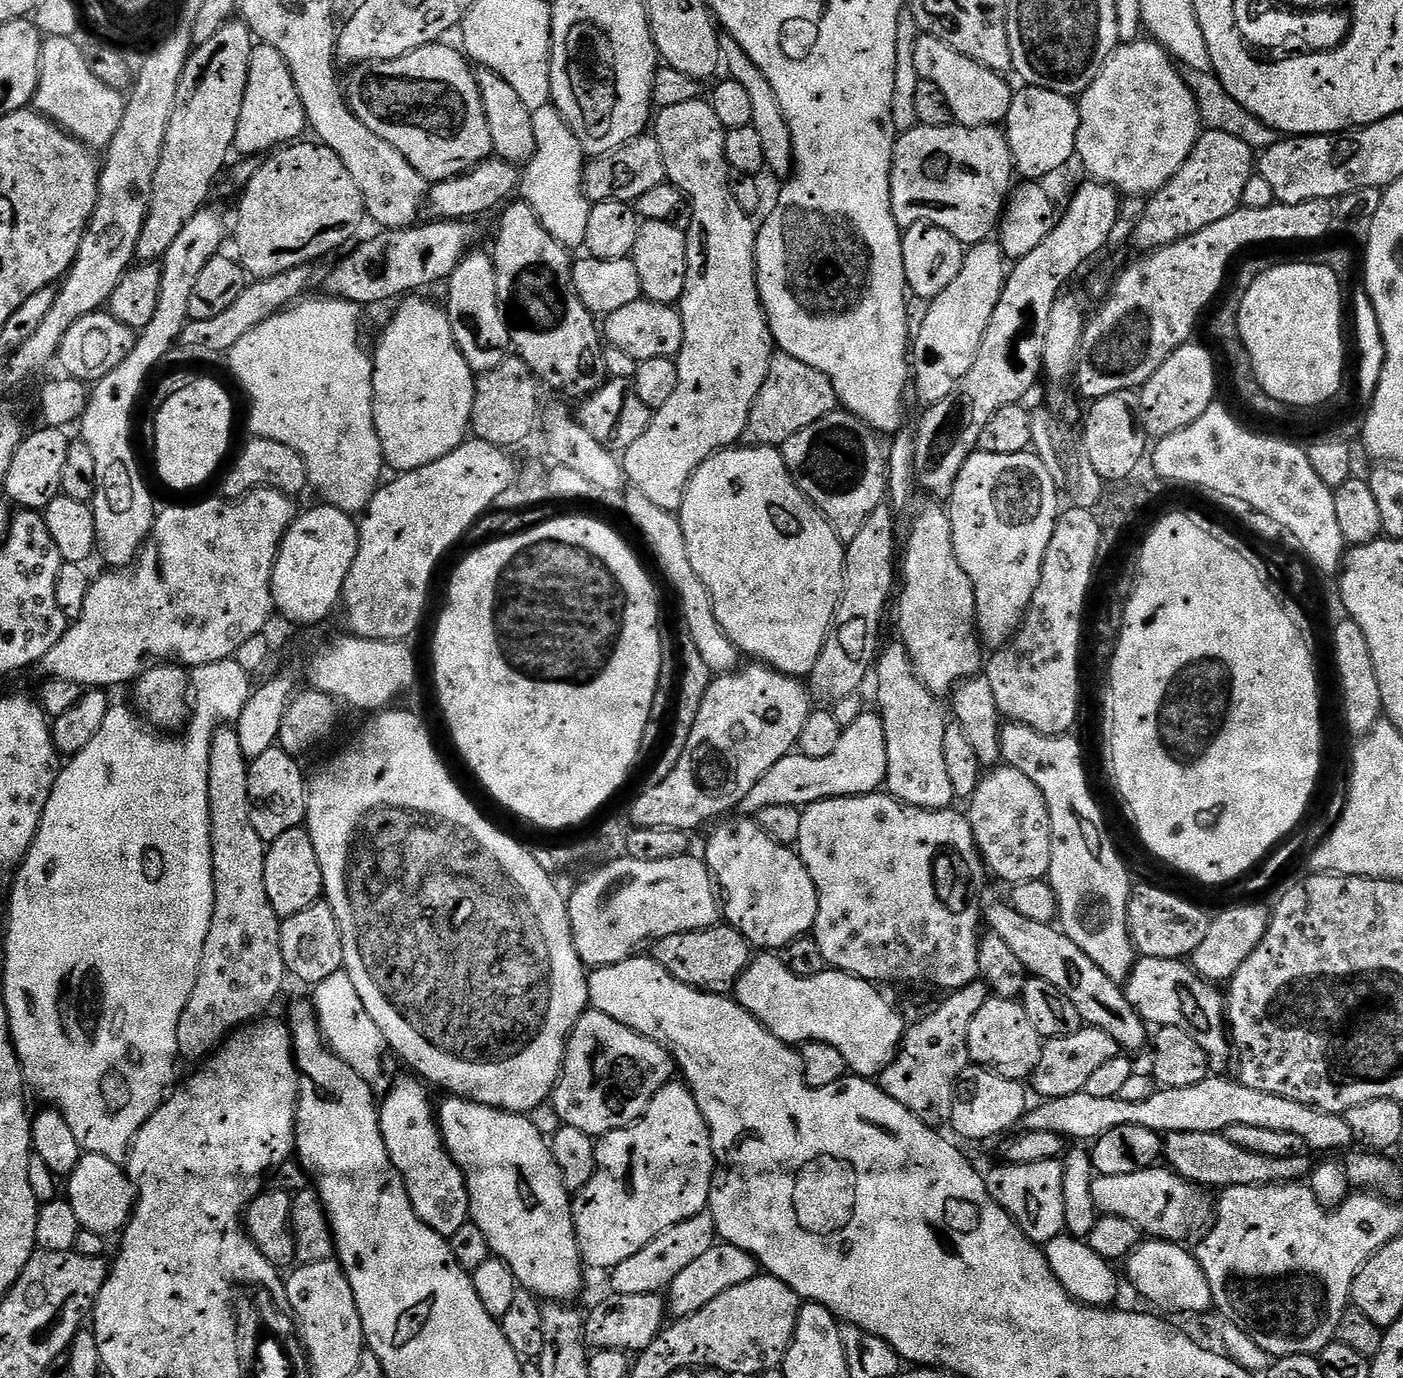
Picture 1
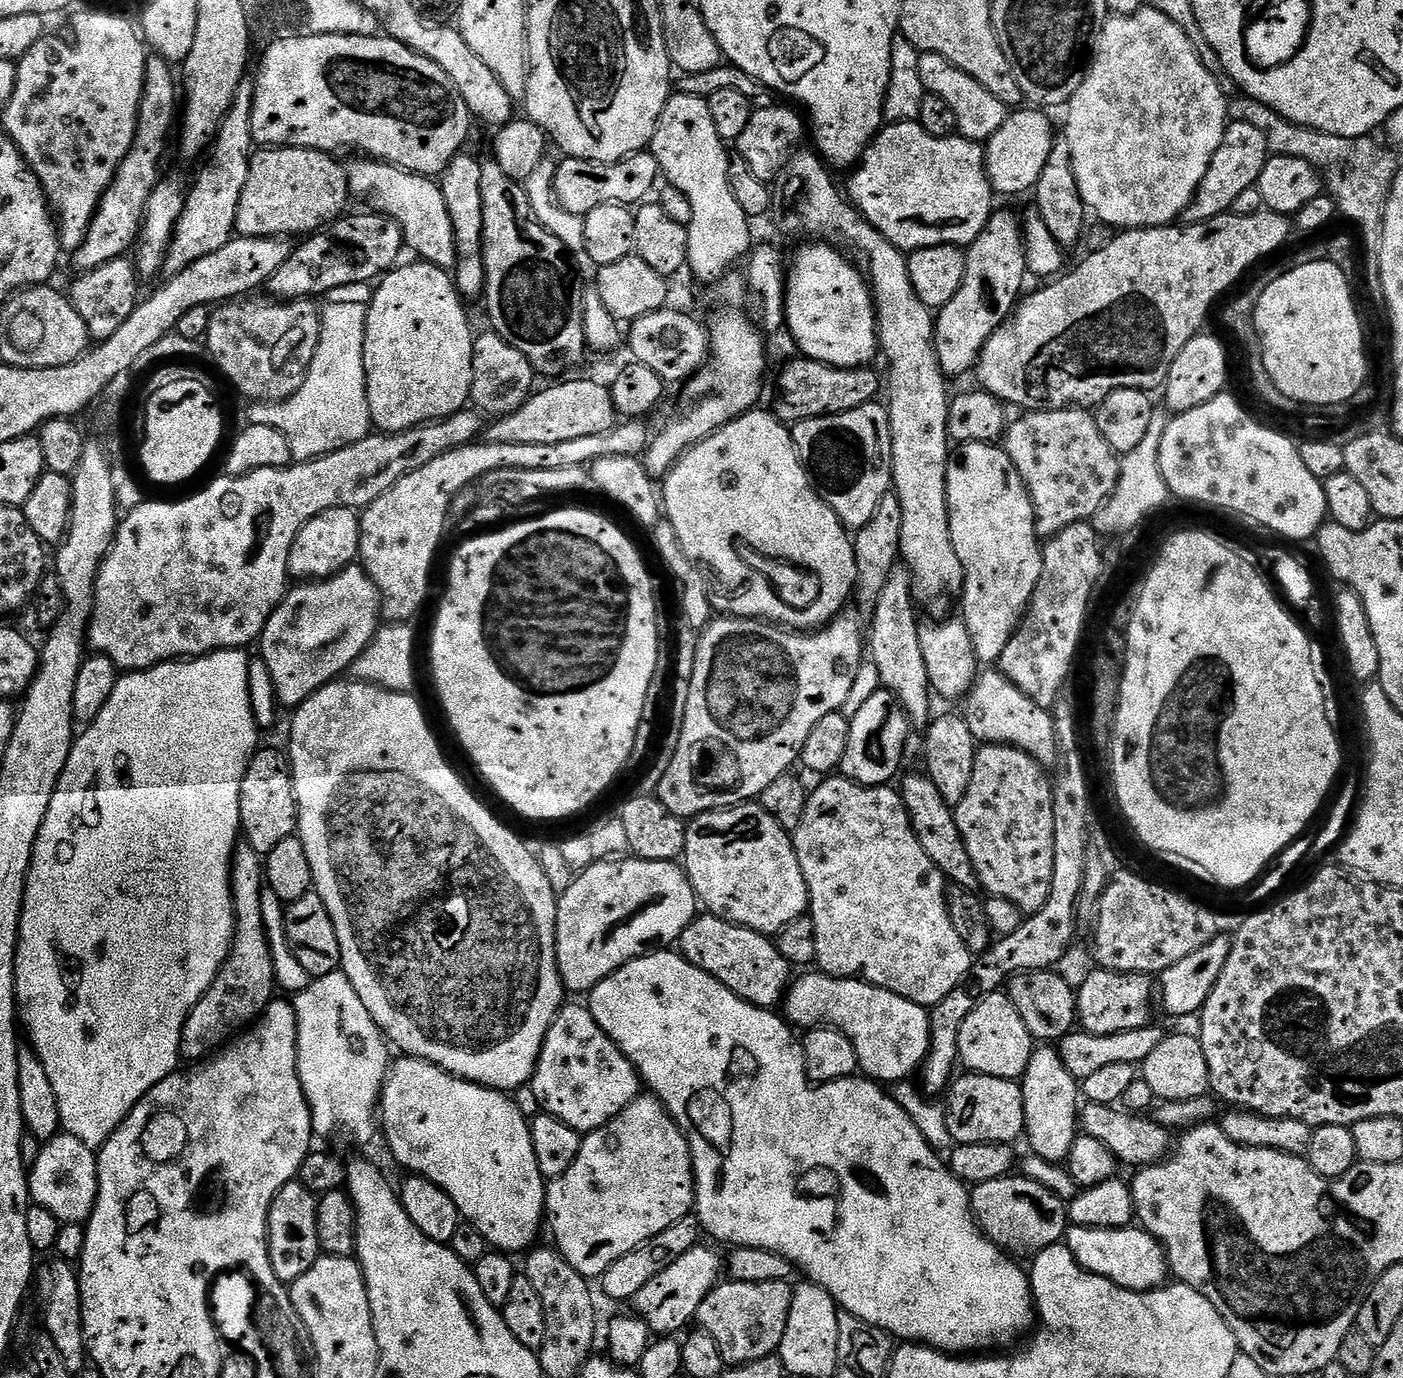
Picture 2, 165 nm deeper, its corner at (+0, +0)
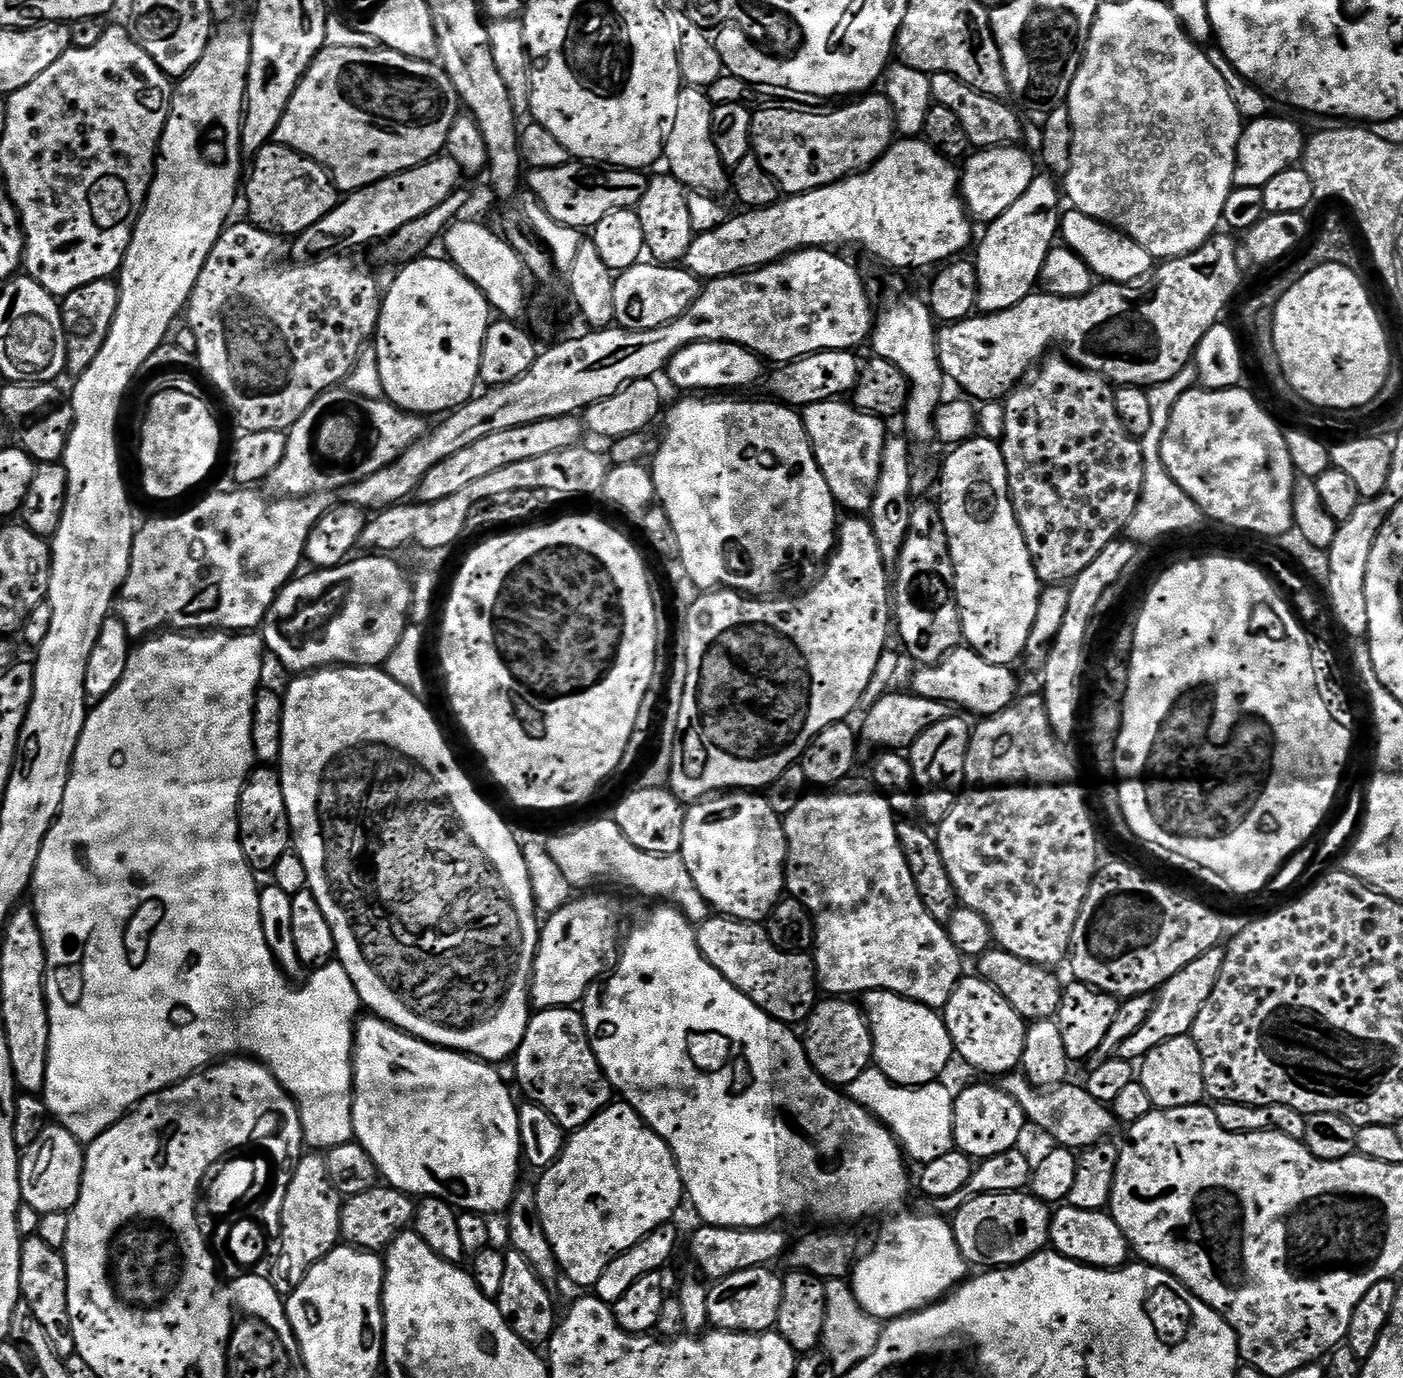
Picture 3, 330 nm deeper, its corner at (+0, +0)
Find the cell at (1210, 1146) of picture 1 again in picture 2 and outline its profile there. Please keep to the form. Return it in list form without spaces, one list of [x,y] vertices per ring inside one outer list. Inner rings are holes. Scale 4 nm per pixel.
[[[1085,1103],[1080,1109],[1078,1128],[1083,1135],[1098,1138],[1102,1146],[1109,1148],[1123,1165],[1129,1164],[1132,1170],[1160,1163],[1174,1148],[1173,1133],[1163,1128],[1155,1118],[1149,1118],[1144,1114],[1133,1114],[1111,1104]]]

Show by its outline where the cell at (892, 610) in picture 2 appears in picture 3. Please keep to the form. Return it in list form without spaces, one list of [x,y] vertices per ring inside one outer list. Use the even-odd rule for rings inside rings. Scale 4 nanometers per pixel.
[[[889,435],[882,450],[882,470],[878,474],[878,486],[874,490],[874,502],[866,514],[872,521],[874,538],[878,538],[878,550],[882,550],[884,563],[892,566],[902,554],[906,534],[910,530],[914,499],[910,490],[910,476],[914,463],[914,453],[908,449],[910,440],[907,435]]]

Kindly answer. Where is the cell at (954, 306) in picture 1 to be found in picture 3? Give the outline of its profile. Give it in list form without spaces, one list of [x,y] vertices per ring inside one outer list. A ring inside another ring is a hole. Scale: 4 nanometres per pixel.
[[[1038,174],[1030,182],[1026,194],[1006,210],[997,220],[991,221],[984,237],[975,245],[974,263],[978,274],[977,309],[981,313],[1010,310],[1022,298],[1031,296],[1041,283],[1041,272],[1047,255],[1057,243],[1062,215],[1062,188],[1052,174]]]

